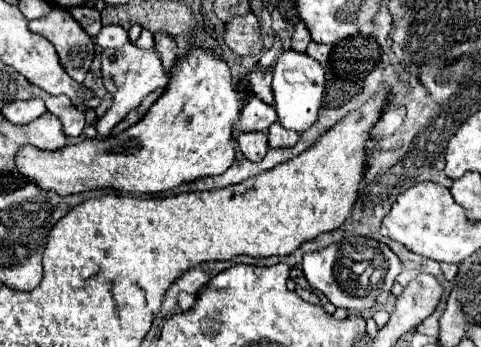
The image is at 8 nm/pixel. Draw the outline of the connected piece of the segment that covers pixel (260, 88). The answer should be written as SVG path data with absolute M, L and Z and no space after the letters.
M251 72L251 86L255 96L259 96L265 104L273 104L273 96L271 96L271 72Z

